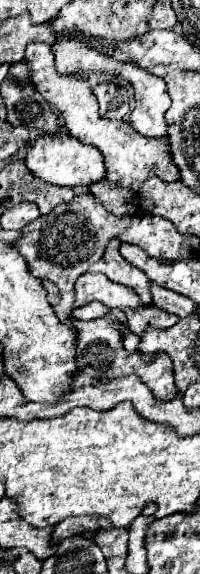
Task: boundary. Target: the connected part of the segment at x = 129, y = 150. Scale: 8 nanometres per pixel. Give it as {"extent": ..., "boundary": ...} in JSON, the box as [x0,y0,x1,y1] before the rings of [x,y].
{"extent":[24,44,180,196],"boundary":[[[28,44],[24,58],[32,62],[32,84],[52,106],[58,108],[68,132],[80,142],[96,146],[104,154],[104,164],[108,170],[106,178],[110,184],[118,184],[120,188],[126,188],[138,196],[140,186],[148,178],[156,176],[164,182],[180,180],[180,172],[170,158],[168,140],[146,138],[142,134],[136,134],[136,130],[124,120],[102,120],[90,84],[80,82],[80,78],[60,78],[60,74],[56,74],[52,50],[48,44]]]}

